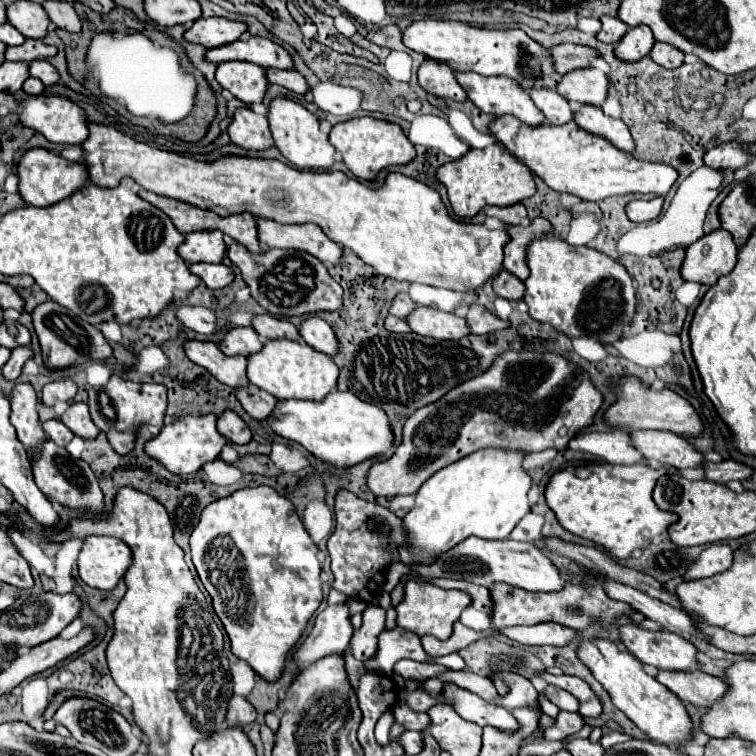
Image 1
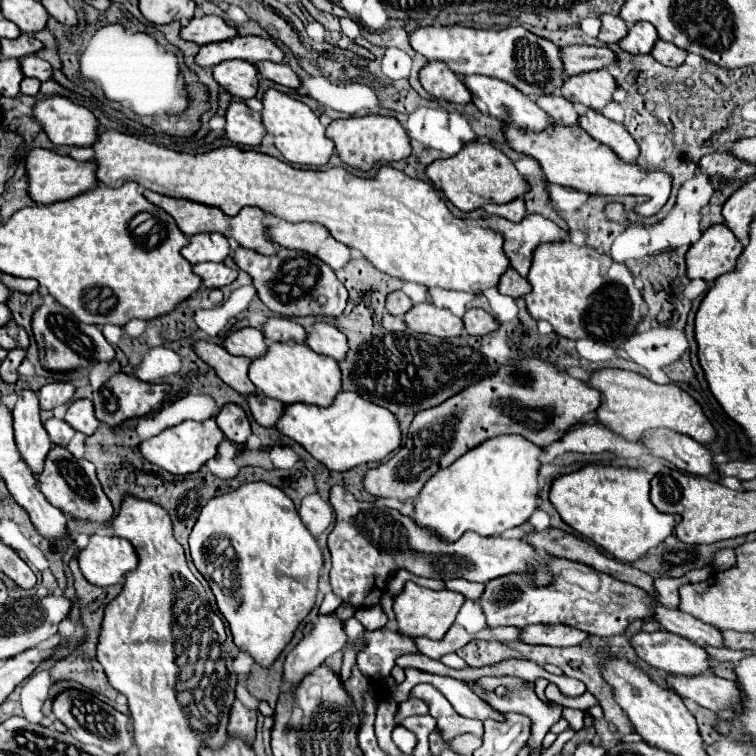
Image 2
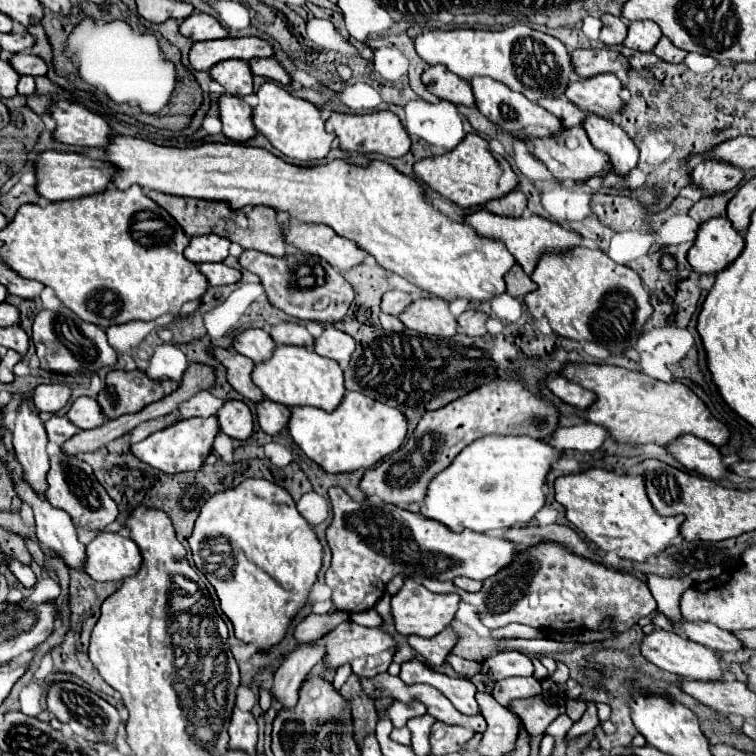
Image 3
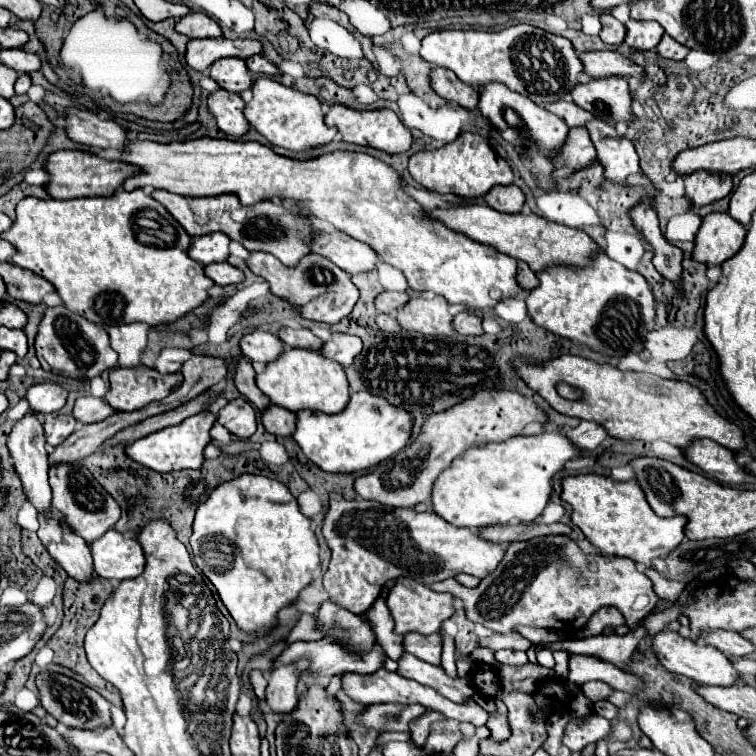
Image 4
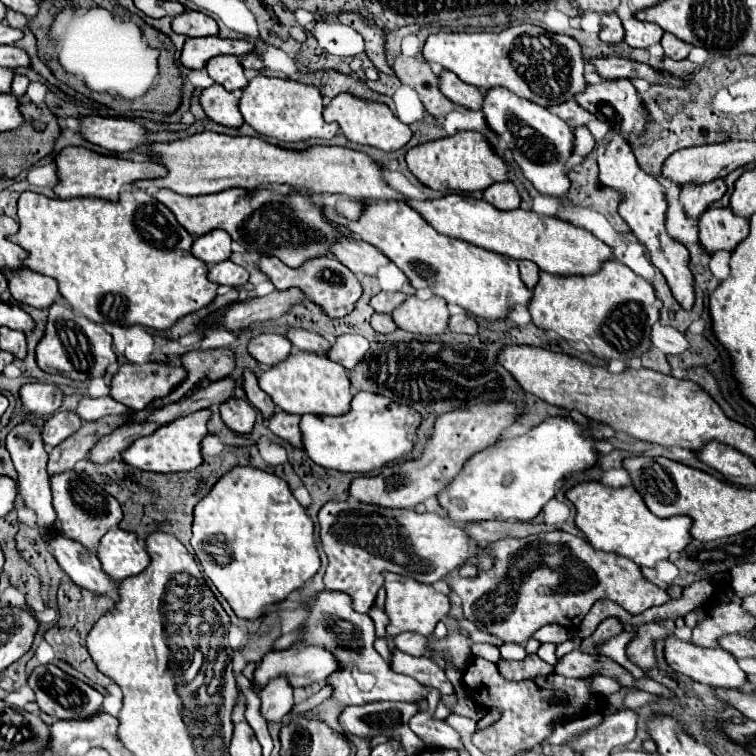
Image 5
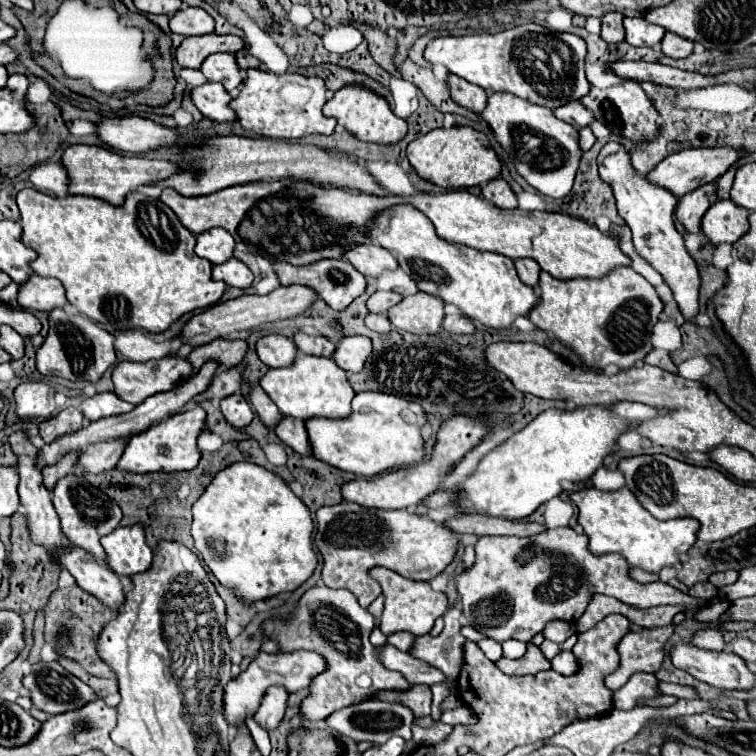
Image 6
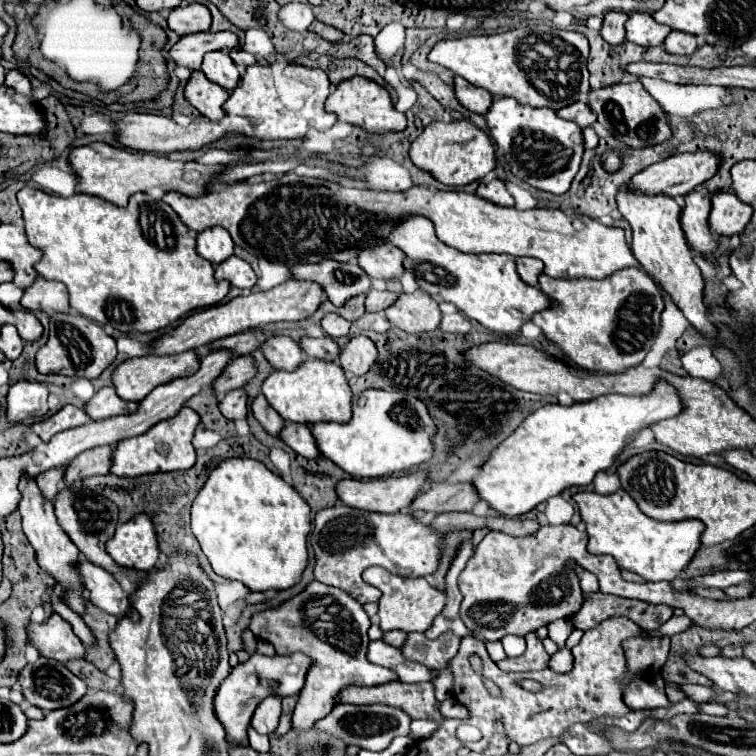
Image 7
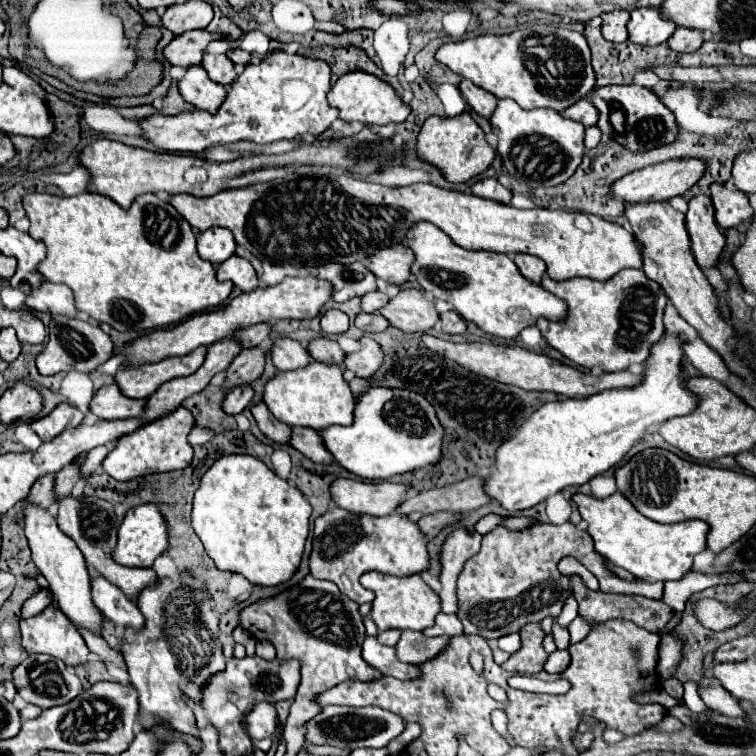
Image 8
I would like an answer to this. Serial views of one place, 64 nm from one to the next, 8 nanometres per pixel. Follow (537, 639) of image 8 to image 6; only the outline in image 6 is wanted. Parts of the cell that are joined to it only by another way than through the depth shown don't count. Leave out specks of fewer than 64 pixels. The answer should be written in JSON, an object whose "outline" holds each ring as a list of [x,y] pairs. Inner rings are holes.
{"outline":[[[528,644],[528,652],[518,658],[518,660],[508,660],[508,658],[500,658],[496,662],[496,666],[508,674],[508,676],[526,676],[526,674],[536,674],[542,670],[550,670],[550,662],[542,656],[540,648]]]}

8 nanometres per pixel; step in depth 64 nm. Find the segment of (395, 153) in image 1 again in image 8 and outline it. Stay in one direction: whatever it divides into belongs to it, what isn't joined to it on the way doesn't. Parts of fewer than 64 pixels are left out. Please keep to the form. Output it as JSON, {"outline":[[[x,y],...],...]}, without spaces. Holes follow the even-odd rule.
{"outline":[[[348,72],[348,76],[338,78],[332,90],[328,92],[328,104],[332,108],[338,108],[342,120],[346,122],[360,120],[362,124],[368,124],[368,126],[374,126],[374,124],[382,126],[390,122],[398,124],[398,122],[404,122],[410,114],[410,108],[402,104],[402,100],[396,96],[392,86],[364,72]]]}

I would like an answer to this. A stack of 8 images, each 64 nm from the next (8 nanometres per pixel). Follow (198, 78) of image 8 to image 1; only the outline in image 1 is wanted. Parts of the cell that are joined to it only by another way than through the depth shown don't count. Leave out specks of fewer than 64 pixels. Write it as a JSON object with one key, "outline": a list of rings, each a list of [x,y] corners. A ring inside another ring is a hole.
{"outline":[[[240,108],[228,126],[230,140],[244,150],[268,150],[274,146],[268,120],[250,108]]]}

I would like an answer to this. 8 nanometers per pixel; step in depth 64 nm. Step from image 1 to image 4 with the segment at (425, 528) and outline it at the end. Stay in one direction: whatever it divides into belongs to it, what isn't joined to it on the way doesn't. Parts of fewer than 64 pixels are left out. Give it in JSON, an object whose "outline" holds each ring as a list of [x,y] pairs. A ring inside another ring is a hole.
{"outline":[[[560,432],[514,436],[504,442],[472,446],[436,478],[430,498],[432,510],[458,528],[534,522],[550,498],[552,476],[564,468],[566,460],[578,456],[578,448]]]}

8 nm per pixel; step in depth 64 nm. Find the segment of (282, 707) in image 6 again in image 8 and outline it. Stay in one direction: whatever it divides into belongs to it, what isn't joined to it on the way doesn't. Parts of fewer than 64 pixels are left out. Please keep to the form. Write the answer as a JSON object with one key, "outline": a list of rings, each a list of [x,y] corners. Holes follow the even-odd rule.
{"outline":[[[260,702],[246,716],[246,732],[250,738],[270,738],[276,730],[276,706],[272,702]]]}

